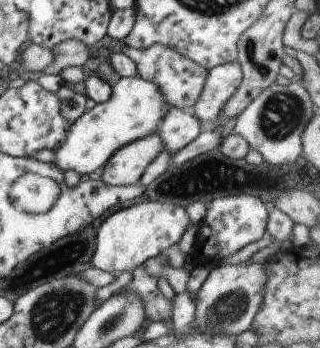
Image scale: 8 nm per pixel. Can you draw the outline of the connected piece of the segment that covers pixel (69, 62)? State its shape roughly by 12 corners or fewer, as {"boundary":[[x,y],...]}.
{"boundary":[[75,40],[52,47],[54,60],[44,68],[64,68],[89,65],[90,50]]}

